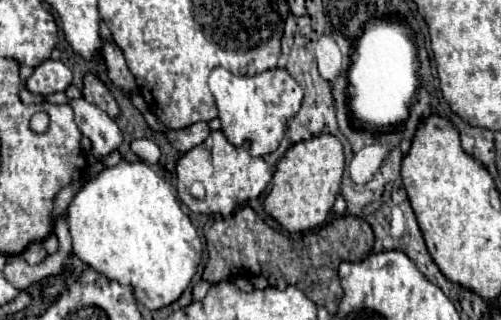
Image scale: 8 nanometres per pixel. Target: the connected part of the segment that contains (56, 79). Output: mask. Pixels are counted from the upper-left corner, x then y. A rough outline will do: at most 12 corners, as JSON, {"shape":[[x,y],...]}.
{"shape":[[45,60],[27,78],[43,96],[65,92],[73,74],[61,60]]}

